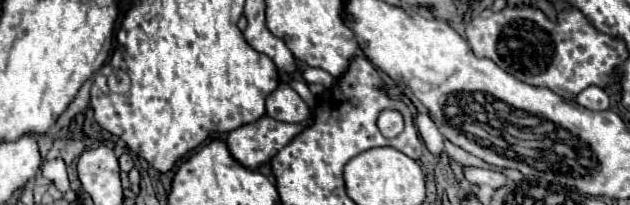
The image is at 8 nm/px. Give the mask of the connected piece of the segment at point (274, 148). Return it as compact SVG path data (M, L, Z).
M262 117L250 125L244 125L232 133L226 135L226 147L228 153L246 169L258 169L260 165L268 163L274 153L278 153L278 149L282 149L284 145L288 145L302 129L306 129L310 125L310 119L304 123L284 123L284 121L276 121L272 117Z

